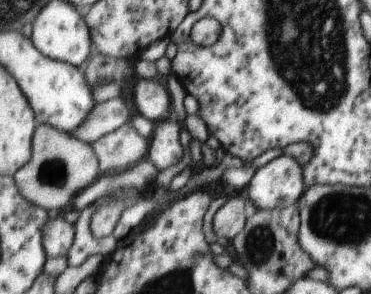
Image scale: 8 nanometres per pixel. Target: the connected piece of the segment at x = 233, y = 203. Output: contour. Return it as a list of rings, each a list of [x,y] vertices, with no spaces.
[[[231,197],[215,211],[211,219],[211,228],[216,237],[231,240],[241,232],[245,221],[245,199]]]

